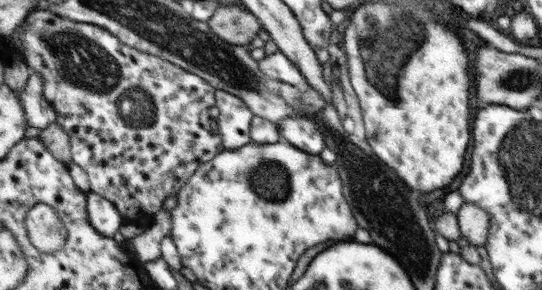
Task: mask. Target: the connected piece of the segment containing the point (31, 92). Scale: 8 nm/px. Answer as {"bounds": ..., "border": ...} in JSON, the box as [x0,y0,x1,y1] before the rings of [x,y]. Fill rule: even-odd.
{"bounds":[16,72,55,129],"border":[[[33,72],[25,87],[16,93],[21,100],[24,118],[28,126],[45,129],[55,122],[55,112],[52,105],[44,99],[42,79]]]}

